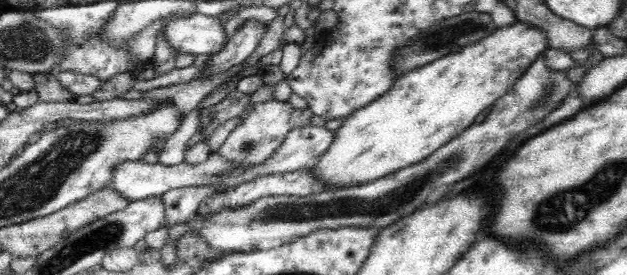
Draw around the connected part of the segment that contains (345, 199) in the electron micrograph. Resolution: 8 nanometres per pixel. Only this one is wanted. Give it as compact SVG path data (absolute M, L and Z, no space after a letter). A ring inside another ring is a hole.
M545 51L538 52L529 68L493 103L490 115L483 122L471 125L423 162L355 188L321 191L304 197L265 196L251 206L243 206L239 210L222 210L207 219L195 214L189 220L194 221L189 231L199 233L215 253L246 253L269 245L291 243L317 230L387 228L395 220L417 213L419 208L451 184L483 168L501 150L515 150L521 144L521 140L517 138L535 124L541 124L549 114L553 114L563 104L563 100L570 96L573 84L565 71L553 70L547 66Z

